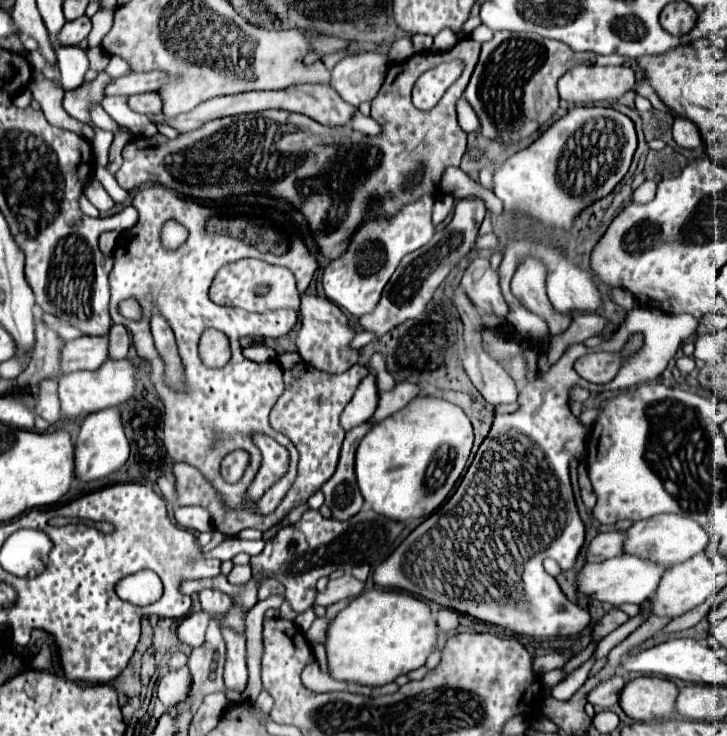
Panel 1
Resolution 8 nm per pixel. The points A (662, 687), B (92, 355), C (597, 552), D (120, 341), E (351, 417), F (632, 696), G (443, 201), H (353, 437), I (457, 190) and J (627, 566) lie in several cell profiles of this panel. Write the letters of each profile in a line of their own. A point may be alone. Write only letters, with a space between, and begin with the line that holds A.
A F
B
C
D
E
G
H
I
J

